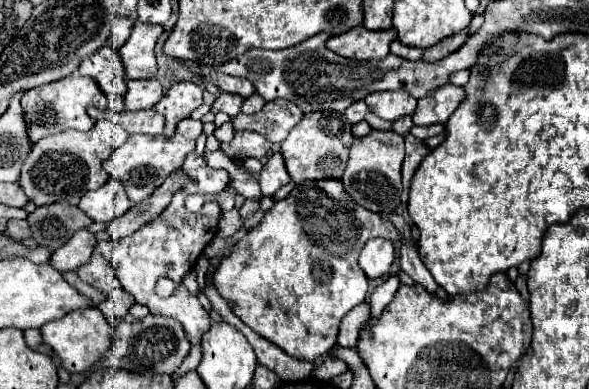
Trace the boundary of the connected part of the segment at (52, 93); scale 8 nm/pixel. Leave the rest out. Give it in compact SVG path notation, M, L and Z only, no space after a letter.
M70 75L70 77L62 77L58 81L34 87L30 91L26 91L26 95L22 97L22 109L26 111L26 125L28 125L28 137L30 141L38 141L46 135L52 133L62 133L66 129L76 129L76 131L88 131L94 121L88 117L86 107L98 107L98 109L106 109L106 95L98 89L98 85L90 79L90 77L82 77L82 75Z

